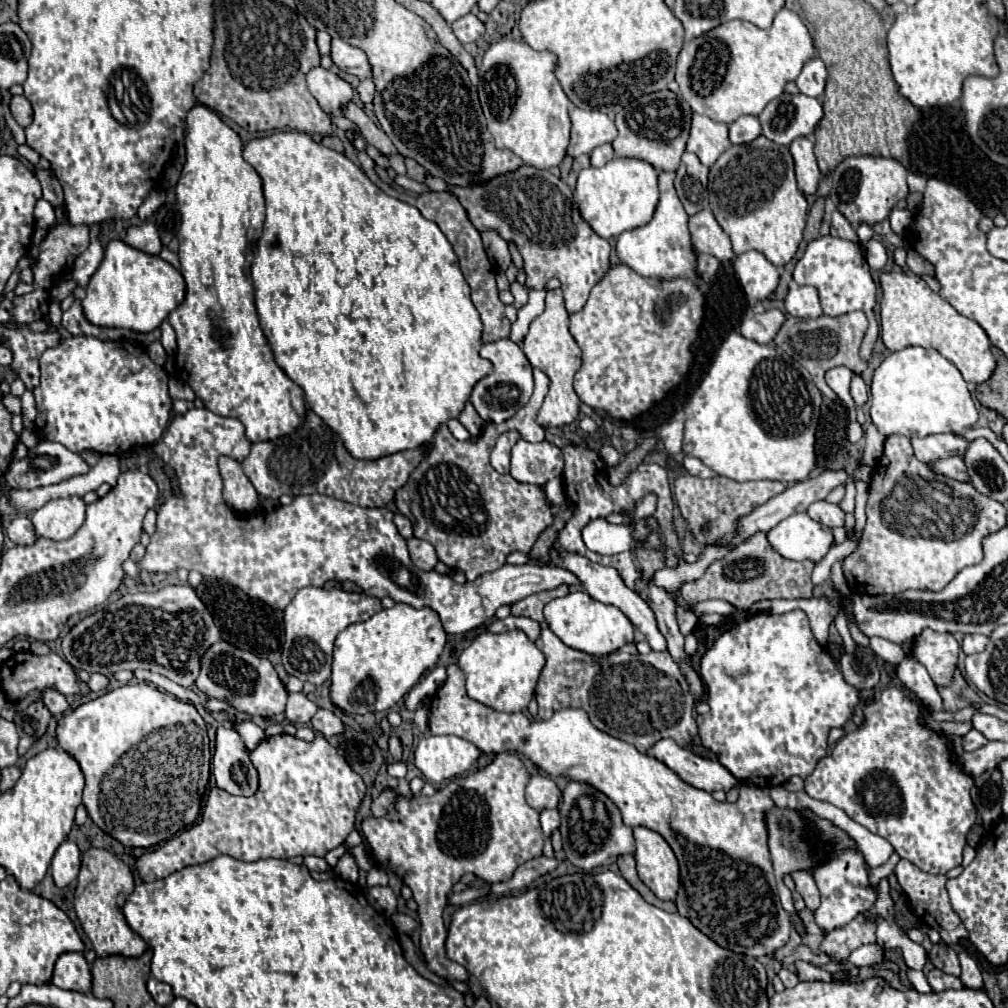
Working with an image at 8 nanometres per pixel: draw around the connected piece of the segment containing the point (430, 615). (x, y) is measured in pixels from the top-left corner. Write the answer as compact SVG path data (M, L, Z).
M396 603L362 623L352 623L334 645L330 699L350 715L388 711L418 683L424 671L436 665L444 645L446 631L440 617L426 607L412 609L406 603Z

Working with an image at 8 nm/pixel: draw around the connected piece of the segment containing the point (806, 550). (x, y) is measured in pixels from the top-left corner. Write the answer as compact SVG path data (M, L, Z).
M806 513L790 515L770 529L766 537L784 559L794 561L812 559L818 563L832 547L832 531L826 525L810 519Z

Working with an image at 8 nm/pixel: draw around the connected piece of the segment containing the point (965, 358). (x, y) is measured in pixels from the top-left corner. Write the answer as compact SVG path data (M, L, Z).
M888 271L880 275L880 285L880 335L890 351L900 351L910 345L920 345L924 349L932 347L952 361L968 383L980 385L992 377L996 361L990 351L990 339L976 321L960 315L918 275Z

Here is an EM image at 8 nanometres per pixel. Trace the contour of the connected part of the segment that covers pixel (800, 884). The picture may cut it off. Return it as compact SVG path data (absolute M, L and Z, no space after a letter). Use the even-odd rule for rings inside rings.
M796 871L792 873L792 879L796 883L796 891L802 895L806 907L814 913L820 905L820 893L818 893L818 887L816 887L816 881L810 873L806 871Z

